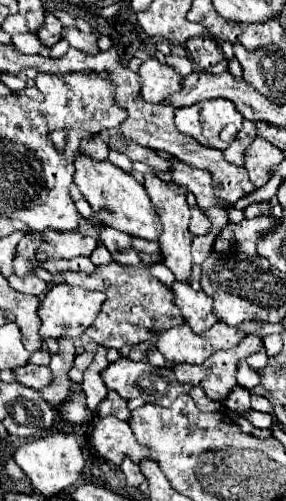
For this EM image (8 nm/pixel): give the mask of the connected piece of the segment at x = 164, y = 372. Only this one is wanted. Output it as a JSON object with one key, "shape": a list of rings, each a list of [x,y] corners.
{"shape":[[[121,357],[101,373],[107,389],[117,391],[125,399],[143,397],[147,403],[169,407],[183,387],[175,379],[171,367],[153,367]]]}

